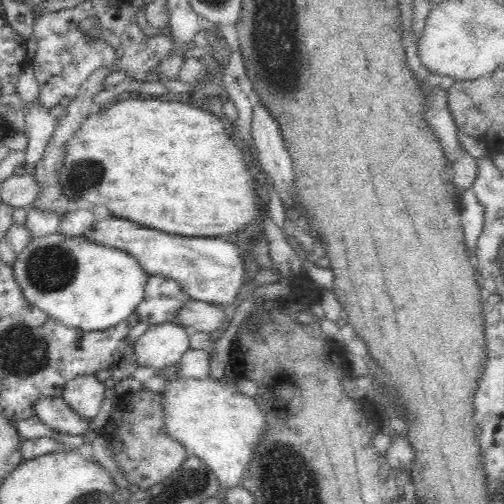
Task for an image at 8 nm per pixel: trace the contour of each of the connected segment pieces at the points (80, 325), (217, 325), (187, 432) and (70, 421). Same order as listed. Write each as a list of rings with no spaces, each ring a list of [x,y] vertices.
[[[60,233],[32,238],[11,268],[30,305],[83,332],[104,331],[126,320],[142,302],[149,278],[127,252]]]
[[[190,299],[173,320],[190,331],[222,332],[228,323],[226,312],[211,303]]]
[[[173,376],[166,380],[167,387],[162,393],[166,431],[174,440],[182,443],[187,454],[196,455],[216,475],[223,489],[241,486],[242,478],[250,466],[254,448],[266,430],[266,418],[254,397],[238,391],[235,382],[224,379],[179,378]]]
[[[62,397],[44,398],[35,405],[35,416],[55,431],[71,435],[85,435],[90,431],[89,420],[79,416]]]

